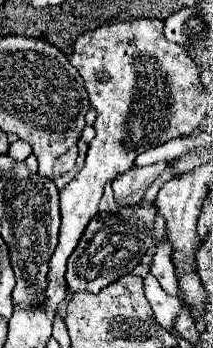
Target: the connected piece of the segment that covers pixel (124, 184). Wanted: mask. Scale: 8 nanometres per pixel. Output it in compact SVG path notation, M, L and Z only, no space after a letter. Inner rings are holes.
M167 160L153 164L153 166L145 166L145 168L131 168L129 172L119 174L111 186L115 192L115 200L119 206L135 206L143 200L147 188L151 186L151 182L157 180L159 174L163 174L167 170Z

